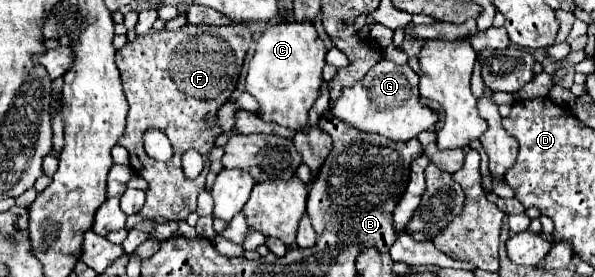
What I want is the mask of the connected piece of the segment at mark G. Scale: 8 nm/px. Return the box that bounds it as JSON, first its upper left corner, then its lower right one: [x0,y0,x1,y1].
[332,58,438,142]

